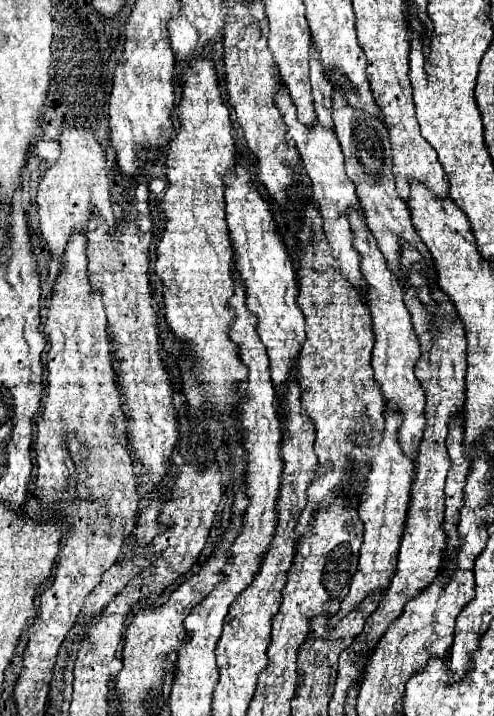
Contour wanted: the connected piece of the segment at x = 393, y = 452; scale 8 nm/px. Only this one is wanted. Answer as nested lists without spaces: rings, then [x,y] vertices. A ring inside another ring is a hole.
[[[385,410],[385,432],[383,440],[379,444],[379,450],[371,462],[371,472],[367,476],[367,486],[361,496],[361,506],[359,506],[359,518],[365,524],[365,540],[361,546],[361,558],[357,572],[351,582],[351,590],[341,602],[341,610],[333,616],[333,624],[341,620],[347,612],[351,612],[361,600],[369,596],[373,590],[387,588],[391,582],[393,572],[397,570],[397,552],[399,552],[399,542],[403,536],[403,526],[405,526],[405,516],[409,508],[409,490],[415,474],[415,464],[409,460],[397,442],[397,430],[401,424],[401,416],[397,416],[391,410]]]

